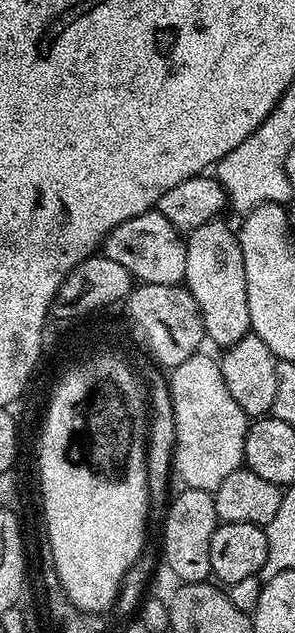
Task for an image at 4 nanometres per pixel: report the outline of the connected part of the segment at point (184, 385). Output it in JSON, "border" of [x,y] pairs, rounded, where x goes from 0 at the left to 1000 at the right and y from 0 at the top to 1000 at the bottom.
{"border":[[[698,556],[641,562],[627,575],[590,580],[573,591],[586,664],[597,667],[597,695],[586,742],[624,769],[654,774],[729,776],[776,752],[776,746],[827,735],[831,689],[844,662],[776,626],[749,594],[739,570]]]}

